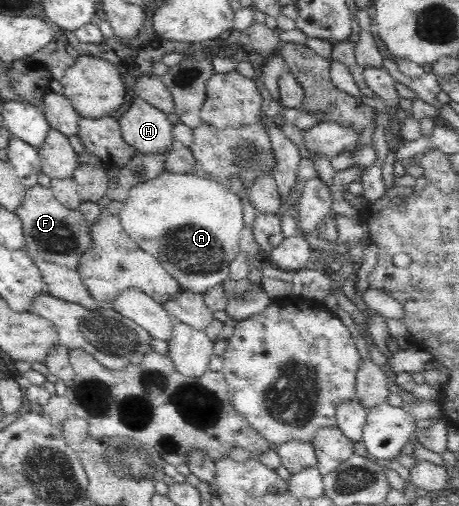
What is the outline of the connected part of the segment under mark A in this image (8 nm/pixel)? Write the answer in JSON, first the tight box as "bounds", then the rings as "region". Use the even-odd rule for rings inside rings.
{"bounds":[120,171,244,294],"region":[[[163,171],[151,181],[133,186],[120,211],[129,237],[154,255],[165,270],[192,293],[205,294],[228,279],[231,261],[240,253],[244,211],[241,198],[229,186],[201,173]]]}

